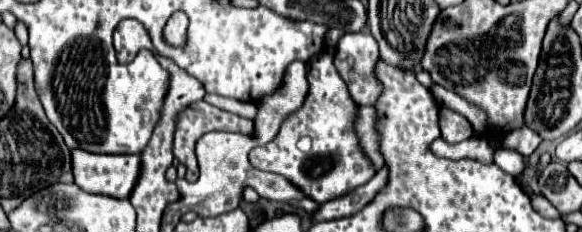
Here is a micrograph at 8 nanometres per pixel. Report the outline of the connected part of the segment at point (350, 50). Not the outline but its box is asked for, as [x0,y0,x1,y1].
[335,31,383,105]

